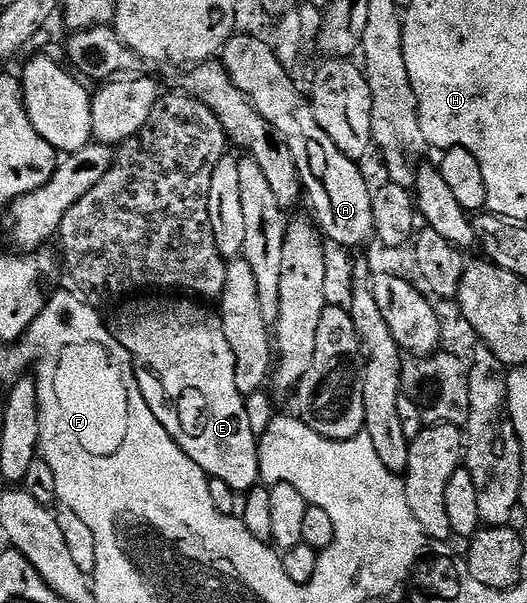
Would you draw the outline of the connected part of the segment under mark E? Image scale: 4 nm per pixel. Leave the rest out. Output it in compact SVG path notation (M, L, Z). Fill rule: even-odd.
M150 295L146 301L146 305L142 305L137 309L134 305L123 304L118 314L114 317L114 325L112 321L112 332L114 338L121 343L131 357L134 358L135 366L139 370L146 372L146 381L142 385L142 394L148 403L148 407L152 407L152 415L156 415L156 419L160 419L160 423L164 427L164 431L168 431L168 435L172 435L172 439L182 450L189 455L198 464L202 470L206 472L207 477L215 477L224 483L228 483L228 487L232 487L235 493L245 495L259 484L258 476L258 437L256 429L254 433L254 425L250 422L250 413L246 410L248 405L247 398L242 396L242 392L236 387L236 355L232 355L232 347L228 344L228 338L224 336L222 330L222 318L217 312L209 313L205 309L205 304L199 303L194 299L186 299L190 301L161 301L161 296Z

